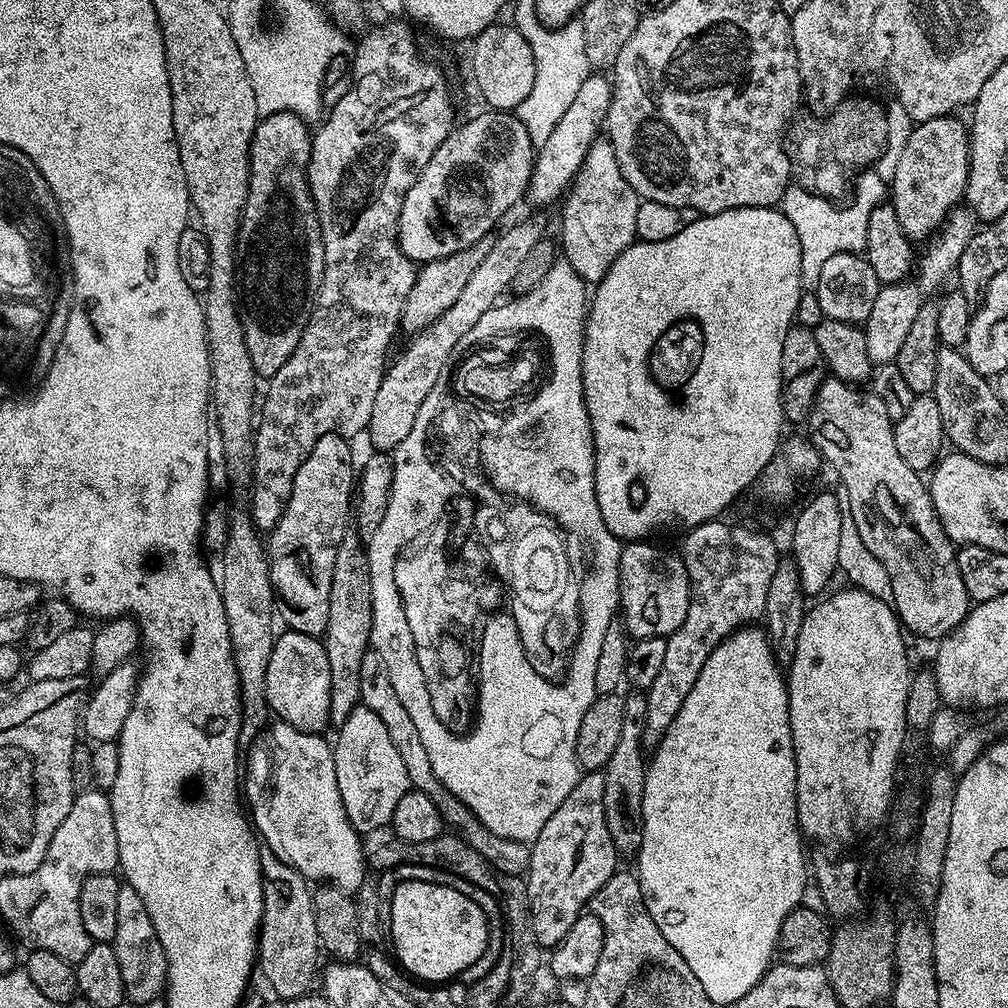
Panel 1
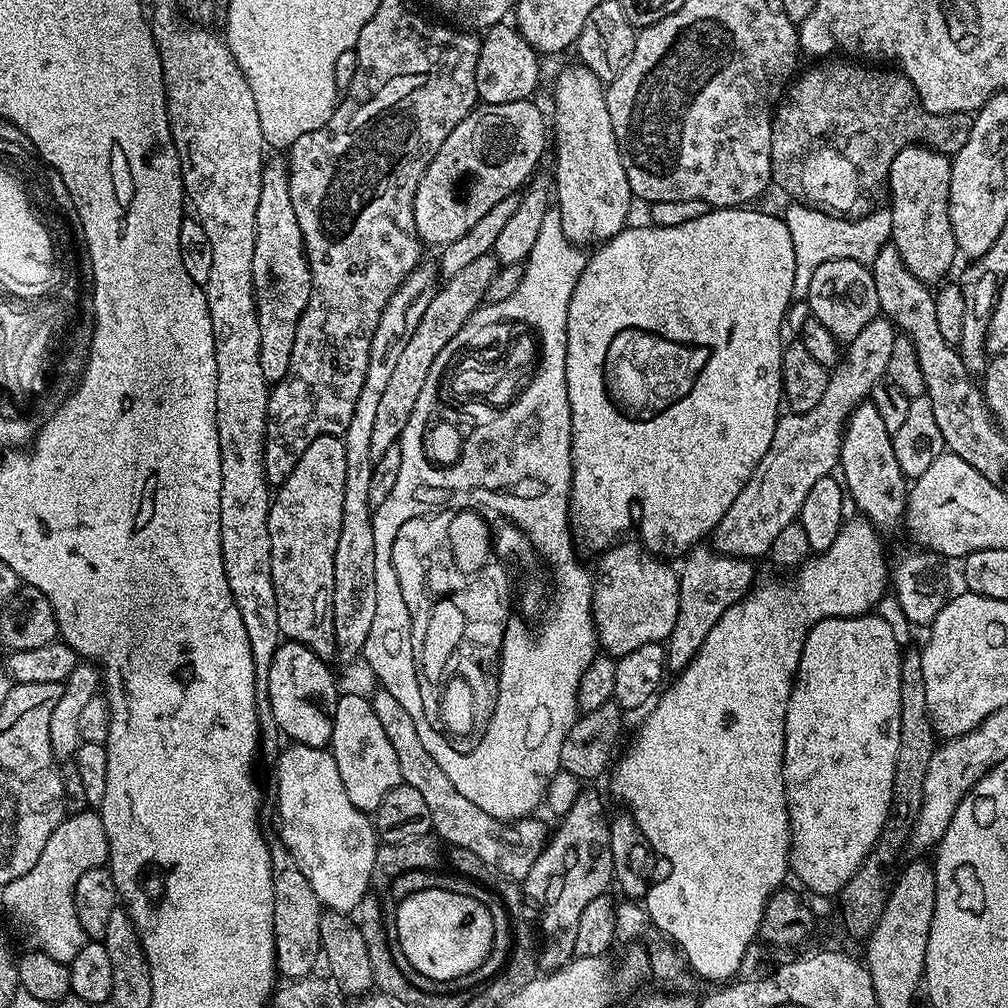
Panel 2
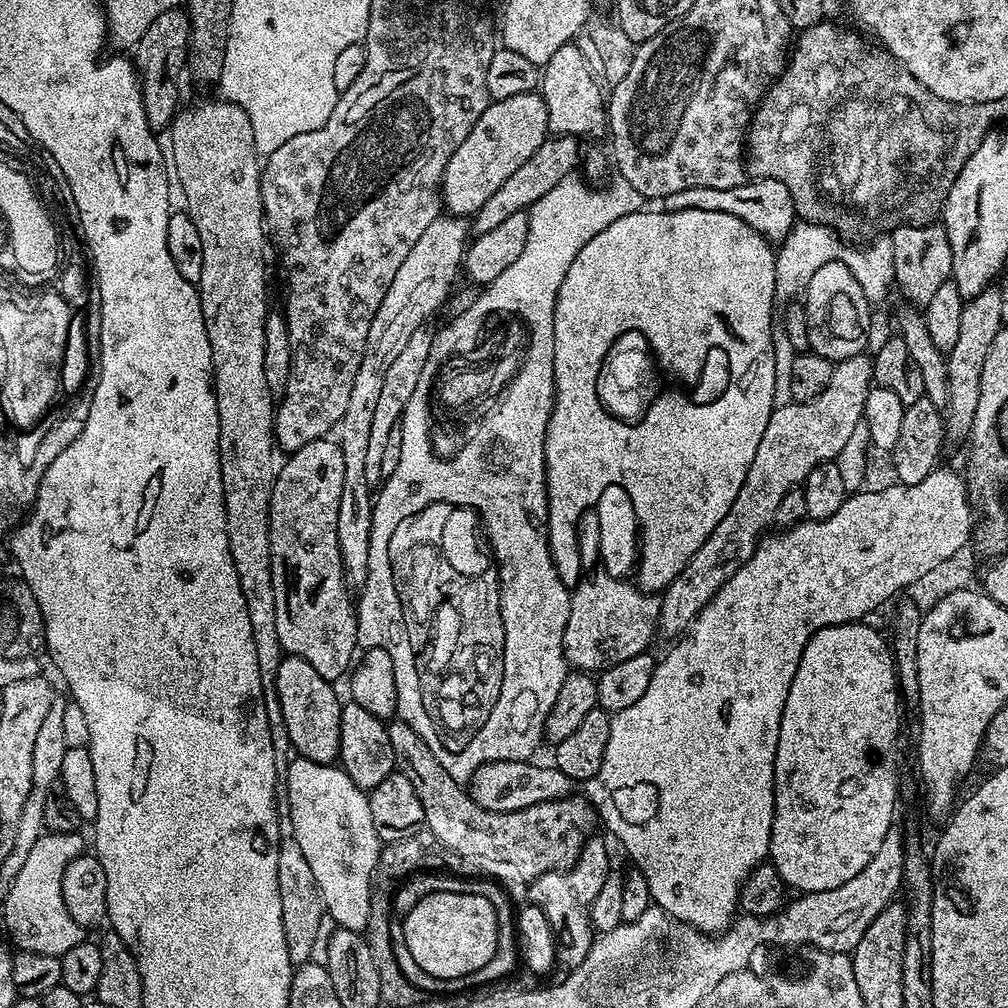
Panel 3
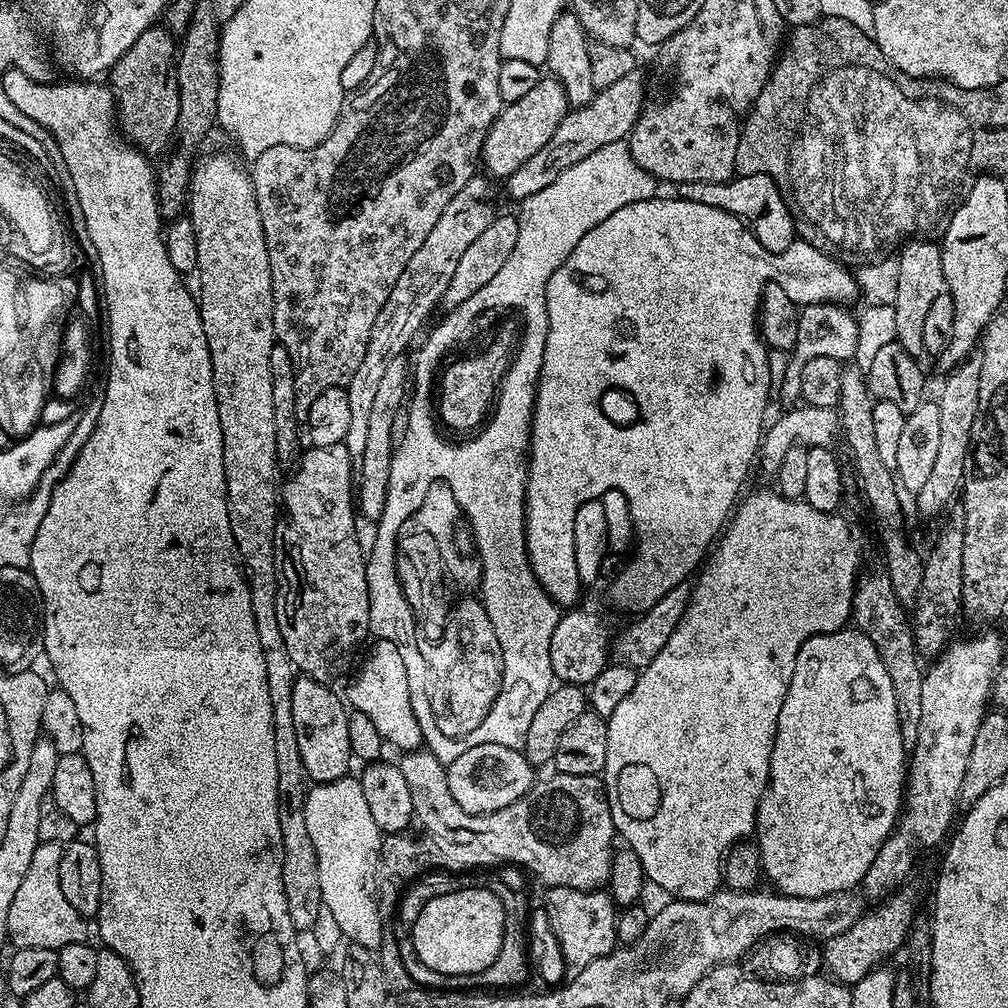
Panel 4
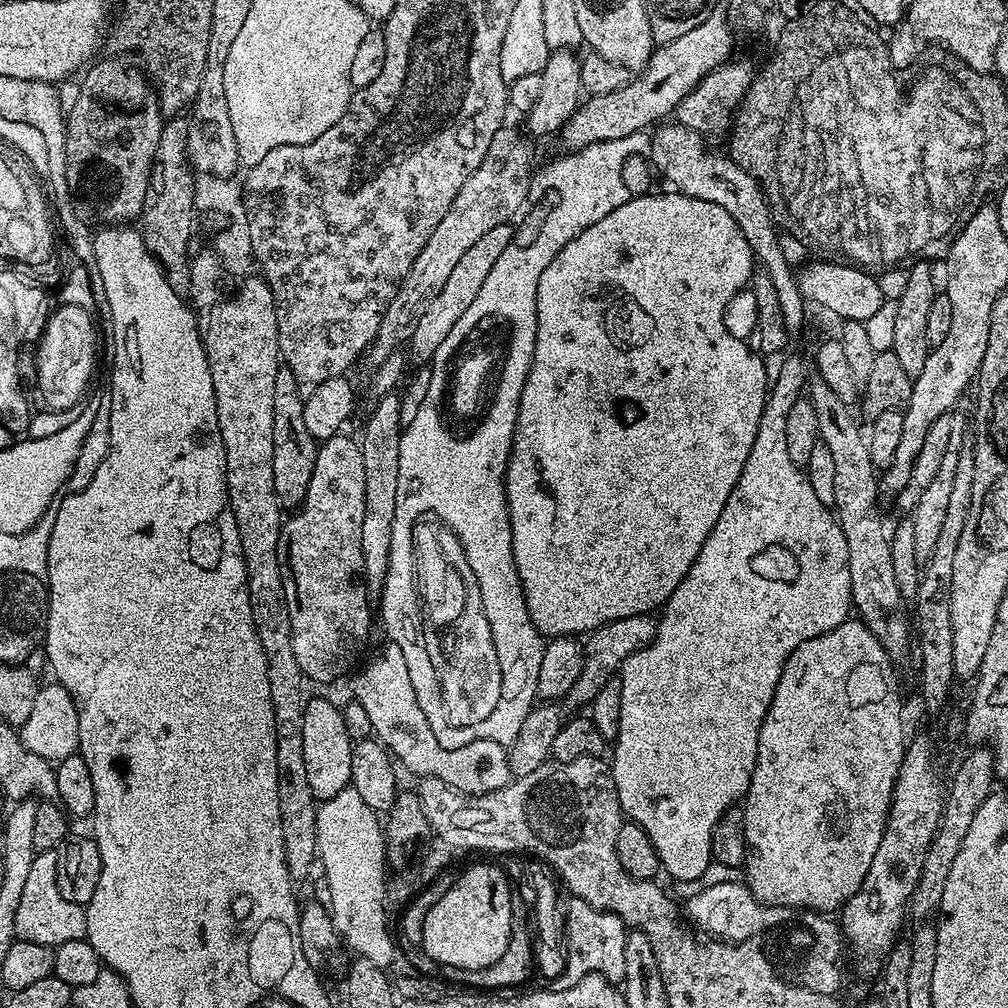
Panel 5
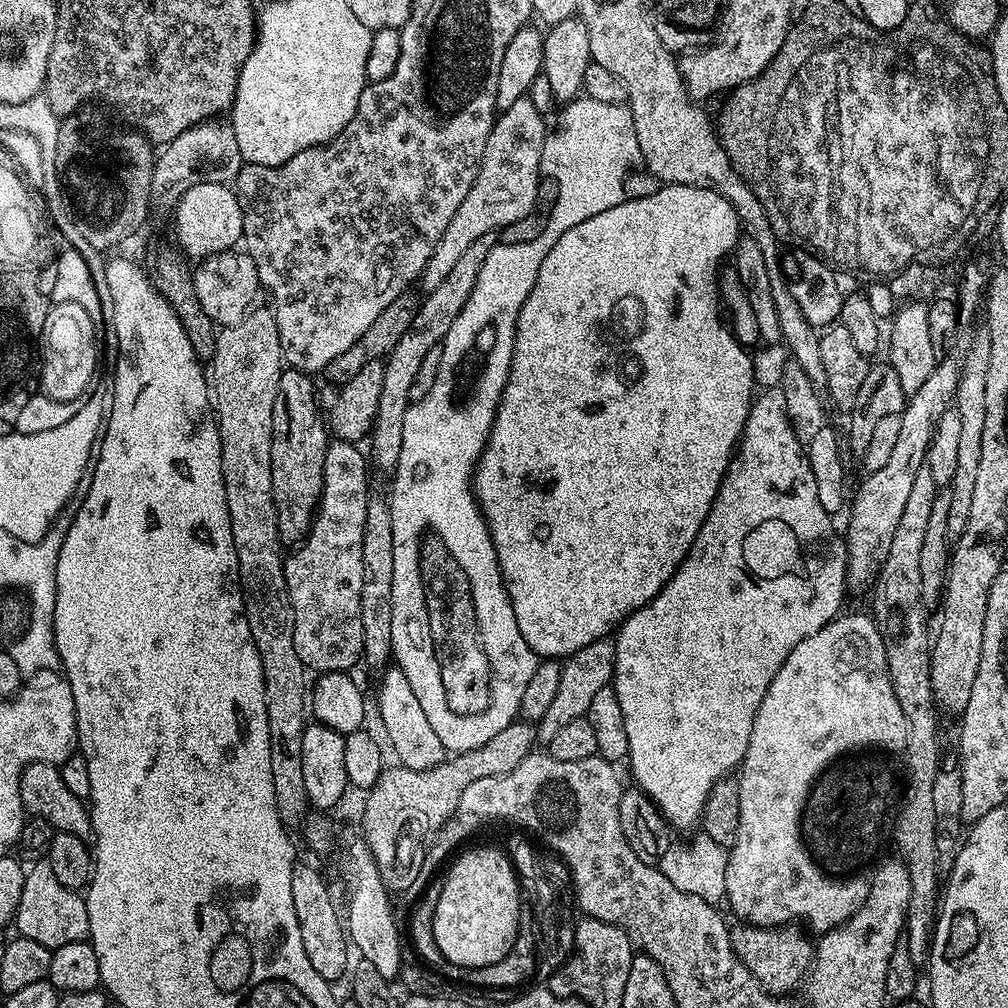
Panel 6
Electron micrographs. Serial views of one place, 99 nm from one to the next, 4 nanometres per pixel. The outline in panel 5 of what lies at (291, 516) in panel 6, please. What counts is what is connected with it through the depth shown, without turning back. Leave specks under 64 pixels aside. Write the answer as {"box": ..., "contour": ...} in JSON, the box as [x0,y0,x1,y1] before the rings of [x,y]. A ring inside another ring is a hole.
{"box":[274,366,318,510],"contour":[[[282,366],[274,378],[274,490],[285,509],[295,510],[306,498],[310,486],[310,474],[314,474],[314,462],[318,441],[306,430],[303,408],[305,397],[295,374]]]}

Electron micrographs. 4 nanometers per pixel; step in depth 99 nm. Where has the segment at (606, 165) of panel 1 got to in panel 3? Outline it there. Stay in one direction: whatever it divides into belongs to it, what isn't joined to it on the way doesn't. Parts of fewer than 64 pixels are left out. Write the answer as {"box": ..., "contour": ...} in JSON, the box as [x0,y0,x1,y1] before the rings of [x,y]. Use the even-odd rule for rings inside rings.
{"box":[538,43,606,138],"contour":[[[579,43],[562,46],[562,50],[550,57],[550,62],[543,64],[538,76],[538,91],[546,102],[549,133],[583,138],[591,132],[605,131],[606,92],[596,79],[596,72],[590,70],[590,62],[586,62],[586,54],[582,54]]]}

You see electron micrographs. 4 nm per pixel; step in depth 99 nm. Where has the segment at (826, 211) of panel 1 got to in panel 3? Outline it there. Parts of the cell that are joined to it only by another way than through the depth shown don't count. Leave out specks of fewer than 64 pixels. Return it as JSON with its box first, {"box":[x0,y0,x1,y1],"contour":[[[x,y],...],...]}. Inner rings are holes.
{"box":[776,222,896,302],"contour":[[[807,222],[795,225],[776,252],[777,301],[784,302],[789,298],[799,297],[805,291],[810,278],[814,277],[814,272],[831,260],[845,264],[858,280],[859,286],[862,286],[862,291],[869,301],[877,302],[887,298],[888,291],[893,291],[896,279],[891,235],[881,234],[863,246],[840,246],[844,248],[832,248],[832,240],[834,241],[834,233],[831,228],[822,228],[819,224]]]}

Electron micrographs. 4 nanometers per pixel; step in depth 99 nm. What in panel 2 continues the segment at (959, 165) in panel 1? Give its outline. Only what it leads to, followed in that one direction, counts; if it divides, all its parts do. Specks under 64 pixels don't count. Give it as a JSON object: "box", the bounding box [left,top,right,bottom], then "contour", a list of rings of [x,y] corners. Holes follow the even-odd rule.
{"box":[886,142,958,286],"contour":[[[913,142],[894,154],[894,162],[890,162],[886,181],[886,188],[892,191],[890,243],[896,247],[898,254],[902,254],[910,274],[929,286],[943,281],[952,263],[958,260],[948,205],[951,173],[952,162],[945,153]]]}

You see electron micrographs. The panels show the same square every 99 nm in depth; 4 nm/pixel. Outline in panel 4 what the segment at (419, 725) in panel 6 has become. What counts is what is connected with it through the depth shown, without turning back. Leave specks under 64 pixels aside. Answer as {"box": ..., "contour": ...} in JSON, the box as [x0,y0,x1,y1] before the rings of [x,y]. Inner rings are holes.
{"box":[347,639,536,816],"contour":[[[375,639],[364,662],[353,676],[348,688],[347,703],[353,711],[366,714],[380,738],[401,753],[412,752],[423,745],[420,726],[414,716],[408,680],[402,661],[400,645],[388,639]],[[497,743],[474,745],[448,765],[447,786],[458,806],[471,816],[497,812],[516,802],[536,781],[535,769],[523,751]]]}

